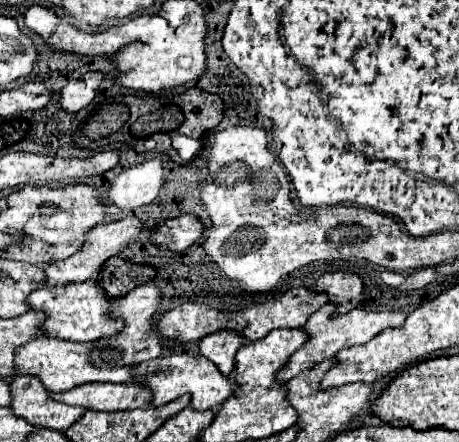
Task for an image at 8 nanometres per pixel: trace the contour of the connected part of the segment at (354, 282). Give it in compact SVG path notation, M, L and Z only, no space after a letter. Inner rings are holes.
M349 272L323 274L311 290L325 292L329 296L329 304L335 304L335 298L337 298L339 314L345 314L357 308L359 302L363 300L363 282L357 274L349 274Z

